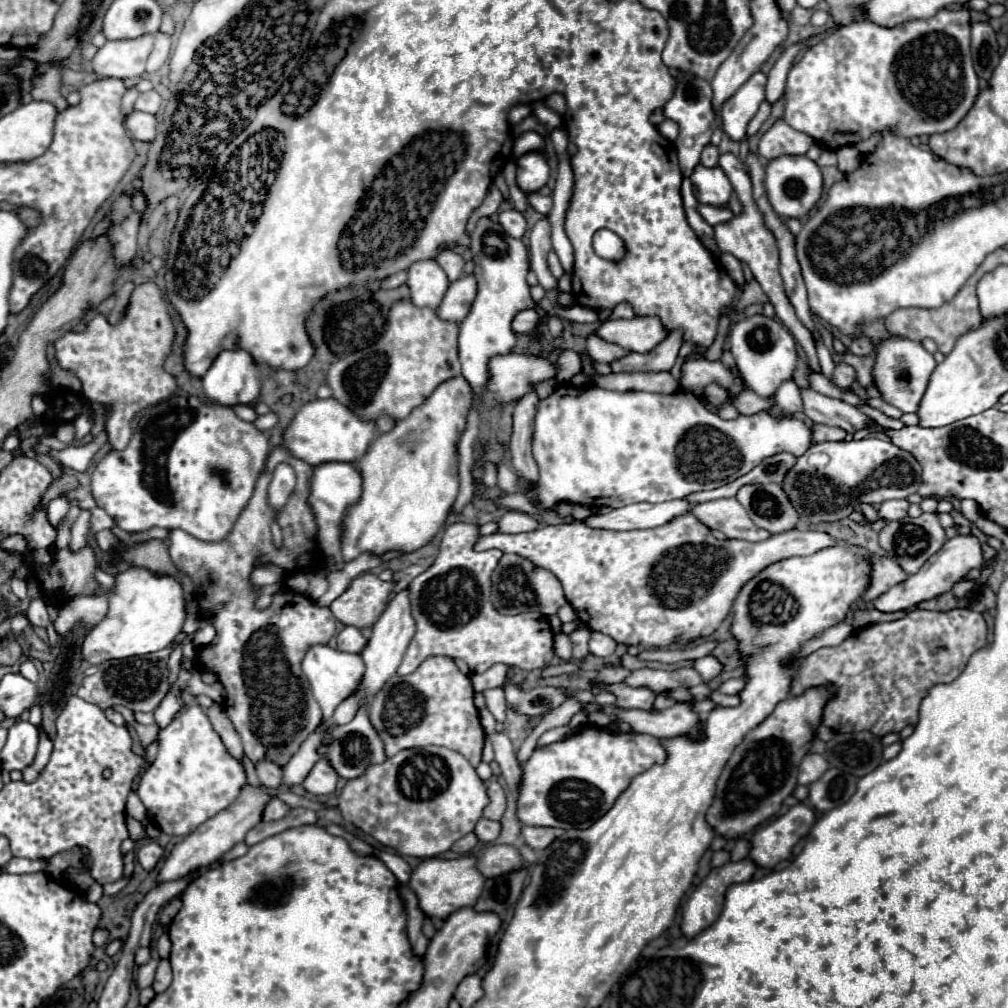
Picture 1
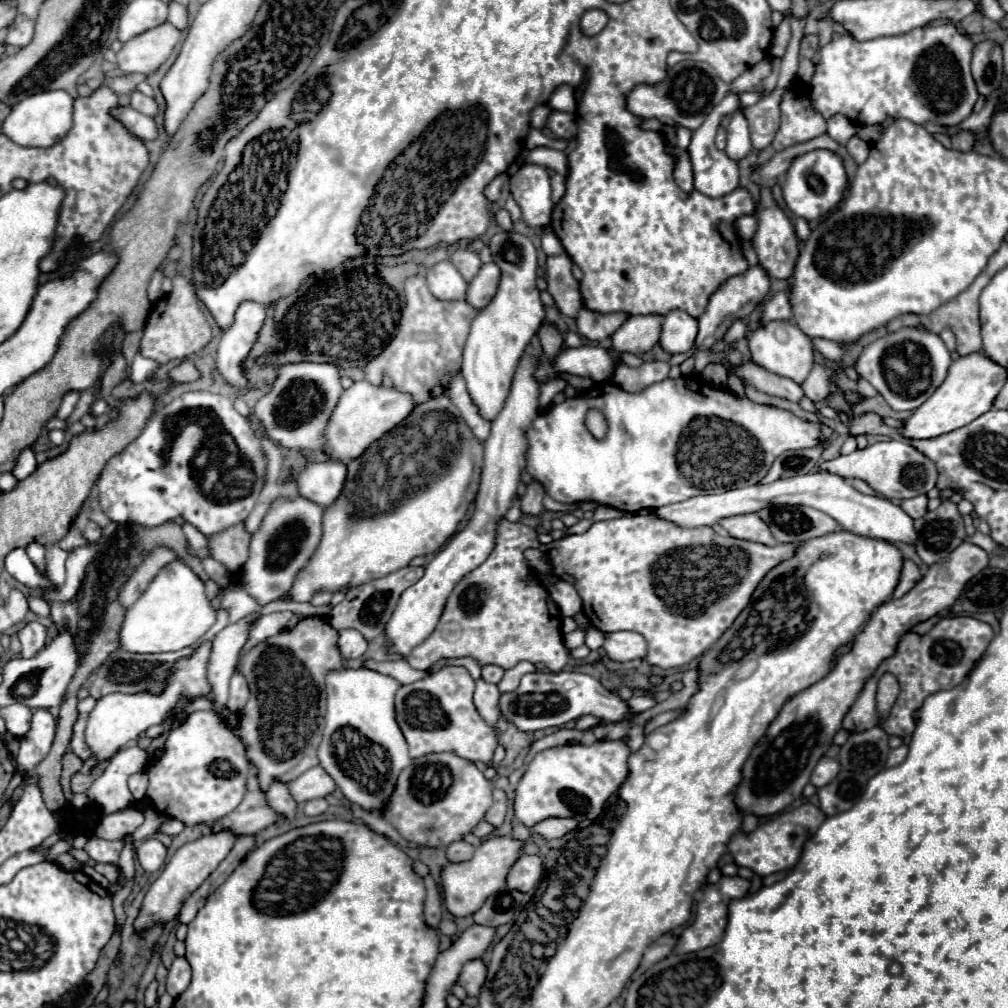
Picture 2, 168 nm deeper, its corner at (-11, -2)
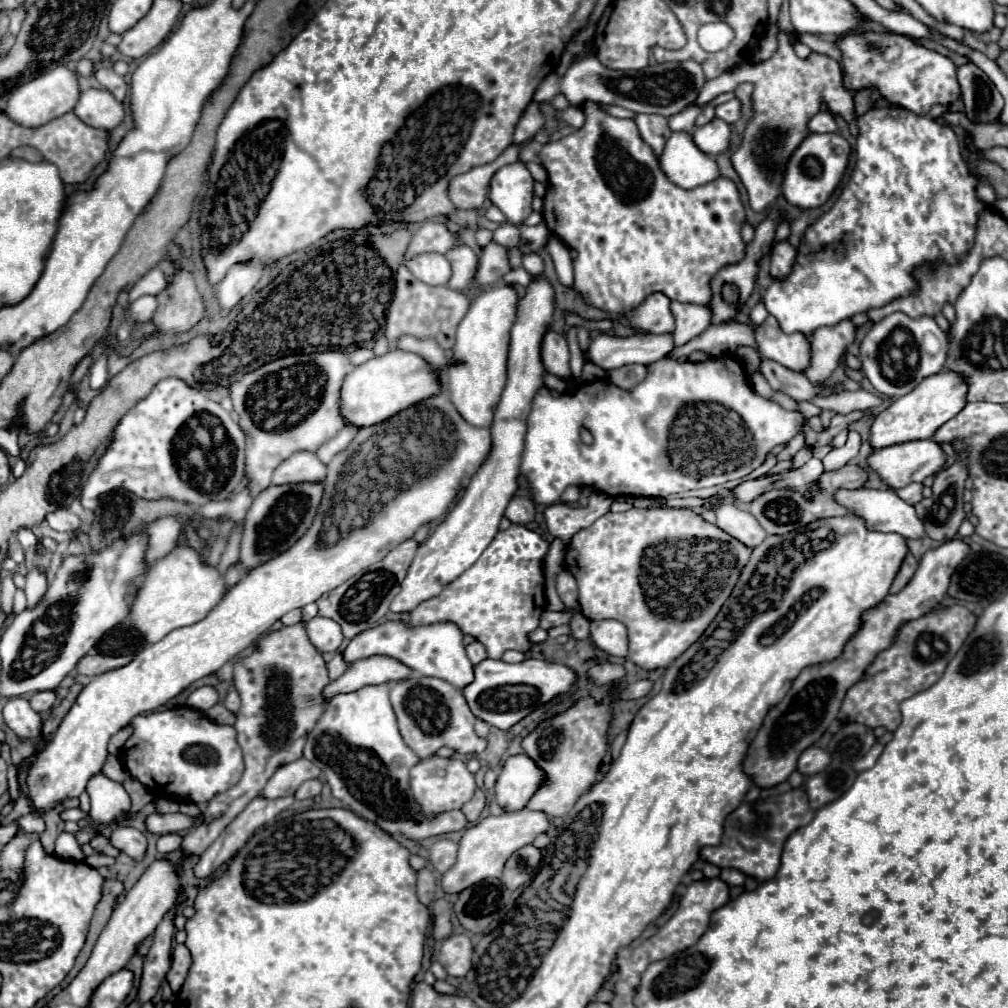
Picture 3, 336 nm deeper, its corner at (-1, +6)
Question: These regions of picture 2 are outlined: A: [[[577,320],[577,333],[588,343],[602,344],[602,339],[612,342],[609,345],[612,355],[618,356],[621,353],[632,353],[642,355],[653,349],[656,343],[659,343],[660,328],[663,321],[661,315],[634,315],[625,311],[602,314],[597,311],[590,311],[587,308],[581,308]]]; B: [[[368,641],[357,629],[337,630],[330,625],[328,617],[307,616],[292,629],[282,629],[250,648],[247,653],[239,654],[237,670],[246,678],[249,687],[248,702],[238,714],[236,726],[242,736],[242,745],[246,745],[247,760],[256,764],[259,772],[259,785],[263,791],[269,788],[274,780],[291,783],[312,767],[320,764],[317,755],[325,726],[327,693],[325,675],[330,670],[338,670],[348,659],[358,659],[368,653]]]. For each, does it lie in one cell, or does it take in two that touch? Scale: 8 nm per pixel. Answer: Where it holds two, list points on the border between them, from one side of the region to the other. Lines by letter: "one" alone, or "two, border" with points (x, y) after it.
A: two, border (631, 316), (618, 328), (608, 340)
B: two, border (339, 630), (337, 646), (344, 661)

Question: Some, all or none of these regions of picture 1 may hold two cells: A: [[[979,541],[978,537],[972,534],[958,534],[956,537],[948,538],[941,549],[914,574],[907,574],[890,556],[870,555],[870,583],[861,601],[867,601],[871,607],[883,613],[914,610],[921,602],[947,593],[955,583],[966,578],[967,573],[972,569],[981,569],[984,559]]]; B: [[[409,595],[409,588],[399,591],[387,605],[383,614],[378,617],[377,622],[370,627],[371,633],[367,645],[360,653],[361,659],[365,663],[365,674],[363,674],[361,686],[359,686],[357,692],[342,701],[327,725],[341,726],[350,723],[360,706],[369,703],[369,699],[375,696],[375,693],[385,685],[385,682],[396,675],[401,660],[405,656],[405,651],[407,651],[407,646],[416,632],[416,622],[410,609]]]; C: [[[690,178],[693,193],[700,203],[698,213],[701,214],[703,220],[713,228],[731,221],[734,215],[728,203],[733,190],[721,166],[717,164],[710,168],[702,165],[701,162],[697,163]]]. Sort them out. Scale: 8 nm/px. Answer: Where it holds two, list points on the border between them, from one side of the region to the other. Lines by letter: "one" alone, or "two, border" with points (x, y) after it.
A: two, border (908, 574), (904, 580), (895, 584), (869, 603)
B: one
C: two, border (700, 204), (707, 203), (718, 207), (727, 206)

